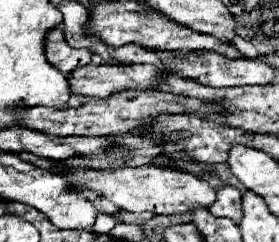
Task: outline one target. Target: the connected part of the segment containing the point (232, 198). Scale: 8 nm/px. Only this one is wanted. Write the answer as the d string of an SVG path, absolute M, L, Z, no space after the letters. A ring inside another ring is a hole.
M225 186L217 190L217 202L209 208L209 212L217 218L229 218L233 222L241 222L241 192L233 186Z

